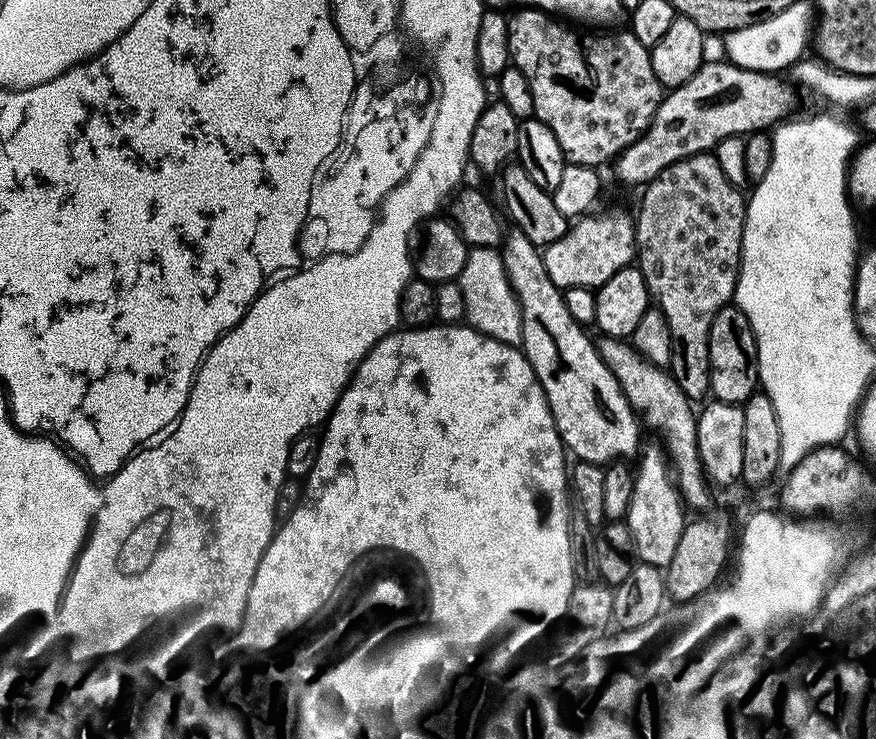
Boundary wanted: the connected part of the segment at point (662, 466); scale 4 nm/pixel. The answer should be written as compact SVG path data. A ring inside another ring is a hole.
M645 443L639 453L636 481L632 484L632 497L628 500L628 532L632 535L632 544L636 547L636 560L641 564L649 564L661 570L667 569L674 558L674 550L678 550L678 538L682 538L682 530L686 523L686 505L680 498L680 489L676 487L670 461L661 445Z

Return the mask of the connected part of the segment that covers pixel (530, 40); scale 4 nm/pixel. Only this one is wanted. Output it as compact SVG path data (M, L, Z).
M521 8L521 12L507 17L508 48L511 63L514 68L516 64L517 70L524 75L521 76L523 83L528 84L533 96L535 119L542 121L554 134L554 138L558 138L558 146L562 146L567 163L596 170L600 168L599 164L604 164L607 160L608 163L615 161L620 153L625 152L644 134L666 95L658 78L654 78L649 45L638 42L631 30L604 30L601 31L604 32L601 36L595 36L592 33L595 31L592 30L575 32L574 29L567 28L572 26L540 8Z

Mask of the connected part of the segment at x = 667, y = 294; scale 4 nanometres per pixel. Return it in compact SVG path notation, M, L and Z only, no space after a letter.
M700 152L696 156L688 156L684 160L674 162L670 166L666 166L666 170L659 172L656 179L643 189L644 197L640 200L640 213L637 211L634 216L638 245L638 267L646 278L649 297L654 301L655 307L659 308L660 313L666 318L666 326L670 326L670 338L672 339L670 375L676 379L676 385L680 387L680 391L692 402L697 402L696 400L700 399L700 401L703 401L705 399L703 396L707 397L709 395L708 335L710 334L710 326L714 322L716 315L735 297L736 279L740 277L740 247L744 237L744 213L746 211L746 196L745 193L742 194L740 191L741 189L737 185L728 181L722 166L716 161L715 155Z

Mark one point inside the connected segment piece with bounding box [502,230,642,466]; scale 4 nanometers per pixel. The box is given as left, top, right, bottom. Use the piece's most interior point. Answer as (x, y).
(593, 418)

